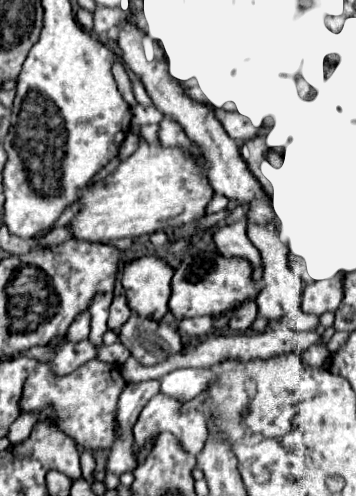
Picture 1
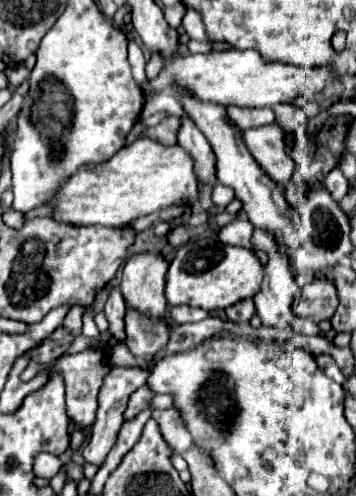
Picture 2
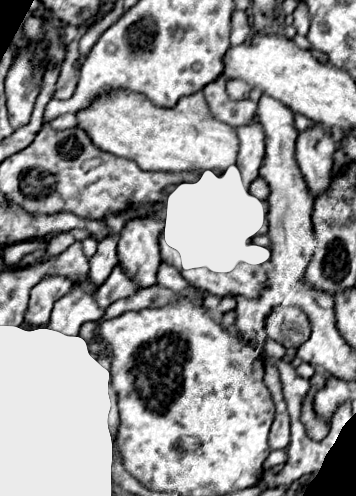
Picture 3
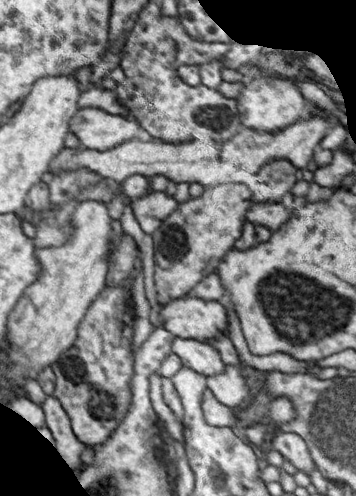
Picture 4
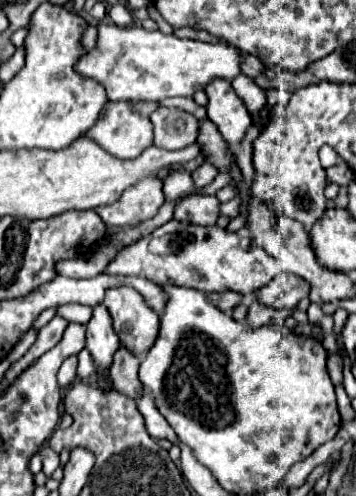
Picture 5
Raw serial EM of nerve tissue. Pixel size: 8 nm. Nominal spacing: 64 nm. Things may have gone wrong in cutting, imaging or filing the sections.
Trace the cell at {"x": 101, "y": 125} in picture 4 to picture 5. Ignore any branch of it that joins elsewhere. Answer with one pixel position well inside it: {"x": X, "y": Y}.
{"x": 226, "y": 110}

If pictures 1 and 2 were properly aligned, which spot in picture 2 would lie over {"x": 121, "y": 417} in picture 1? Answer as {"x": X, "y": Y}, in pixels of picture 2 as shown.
{"x": 111, "y": 400}

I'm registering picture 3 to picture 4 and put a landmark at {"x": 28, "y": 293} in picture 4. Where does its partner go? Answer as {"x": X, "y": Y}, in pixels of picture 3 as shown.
{"x": 139, "y": 95}

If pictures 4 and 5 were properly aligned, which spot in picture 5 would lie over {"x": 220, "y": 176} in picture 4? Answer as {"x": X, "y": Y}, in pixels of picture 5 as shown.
{"x": 261, "y": 240}

